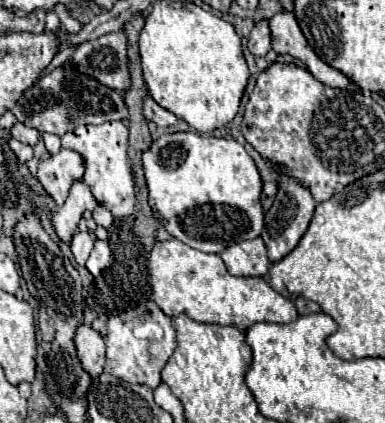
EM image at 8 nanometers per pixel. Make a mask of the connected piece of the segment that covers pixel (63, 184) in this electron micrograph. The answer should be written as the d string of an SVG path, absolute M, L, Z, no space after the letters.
M62 148L57 155L51 155L49 159L39 163L37 179L57 201L57 205L63 205L71 185L83 177L84 171L83 157L71 149Z

